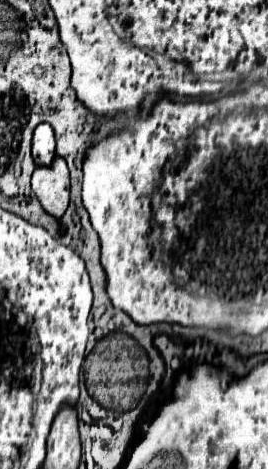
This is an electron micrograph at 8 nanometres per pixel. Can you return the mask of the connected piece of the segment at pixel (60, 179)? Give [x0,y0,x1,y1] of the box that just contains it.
[32,155,70,217]

